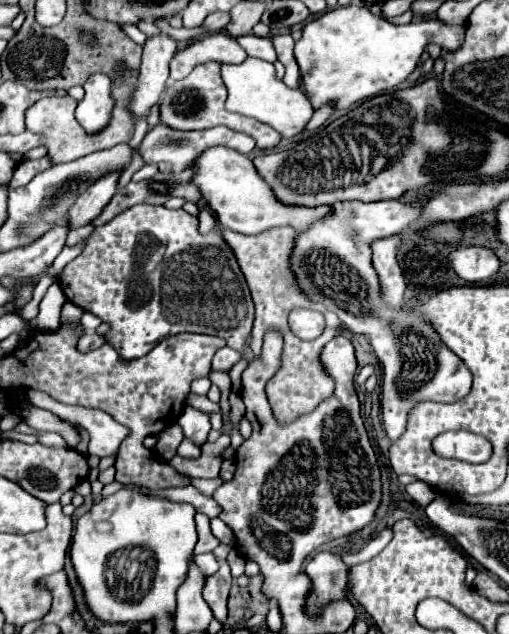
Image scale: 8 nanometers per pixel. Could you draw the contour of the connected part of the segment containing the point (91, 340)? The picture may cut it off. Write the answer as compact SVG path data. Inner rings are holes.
M88 332L85 333L78 341L78 350L82 353L87 353L88 351L99 348L105 343L104 337L102 335L97 335L96 333Z

